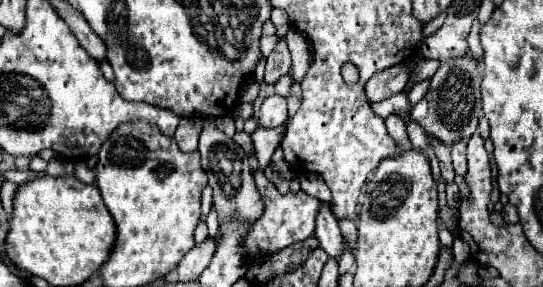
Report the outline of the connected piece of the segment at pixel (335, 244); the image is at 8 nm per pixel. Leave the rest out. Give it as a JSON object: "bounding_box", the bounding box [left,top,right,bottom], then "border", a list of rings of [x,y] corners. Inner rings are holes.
{"bounding_box":[314,201,342,259],"border":[[[320,201],[320,209],[316,215],[316,231],[314,237],[320,241],[320,247],[334,259],[342,253],[342,233],[338,229],[338,221],[328,203]]]}

